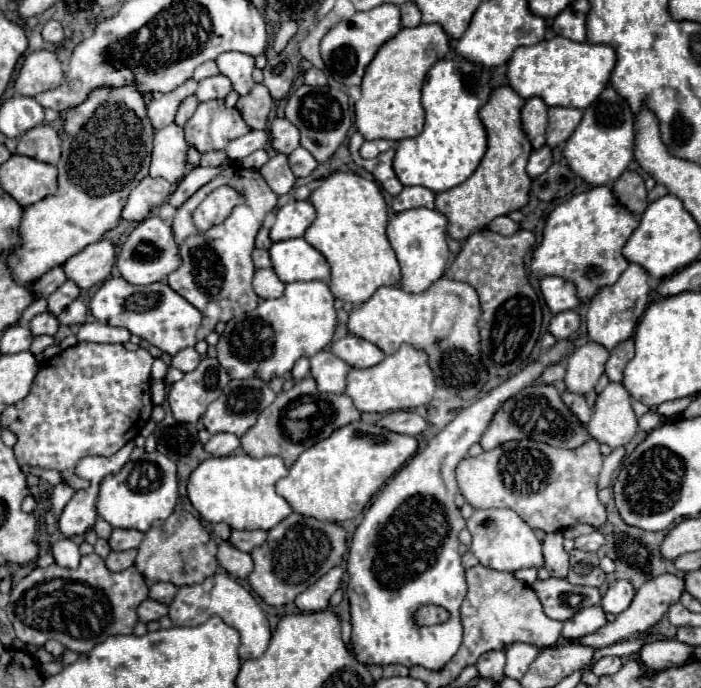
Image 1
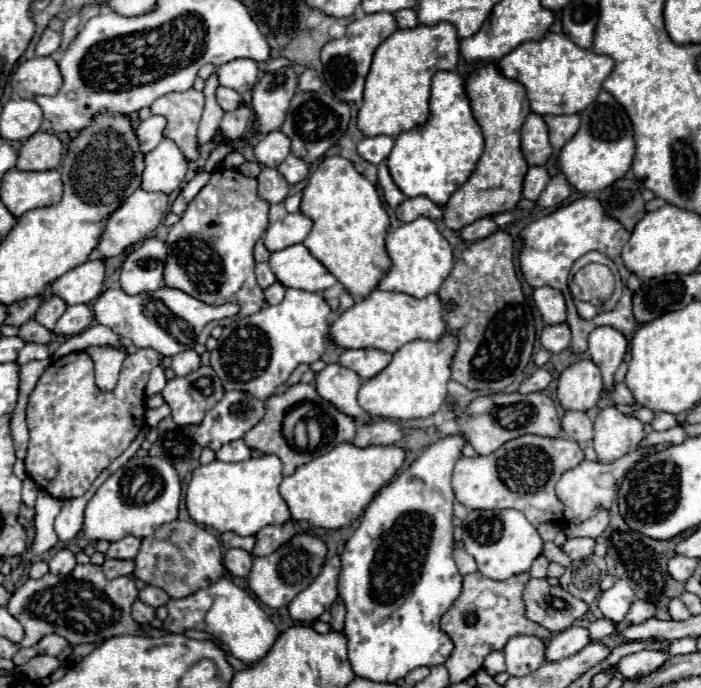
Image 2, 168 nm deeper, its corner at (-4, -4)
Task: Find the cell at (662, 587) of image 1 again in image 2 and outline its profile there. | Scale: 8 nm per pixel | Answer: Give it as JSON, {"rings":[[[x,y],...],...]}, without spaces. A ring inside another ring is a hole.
{"rings":[[[636,600],[632,604],[628,616],[624,618],[624,622],[618,624],[618,628],[626,628],[626,626],[632,626],[632,624],[642,624],[644,620],[648,620],[652,616],[654,616],[654,604],[644,602],[644,600]]]}

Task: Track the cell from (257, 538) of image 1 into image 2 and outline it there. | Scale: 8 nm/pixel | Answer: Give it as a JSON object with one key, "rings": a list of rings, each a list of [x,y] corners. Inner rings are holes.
{"rings":[[[288,522],[288,524],[282,524],[282,526],[266,526],[256,534],[258,542],[256,542],[252,554],[254,556],[268,556],[276,548],[284,546],[294,534],[296,534],[296,524],[294,522]]]}

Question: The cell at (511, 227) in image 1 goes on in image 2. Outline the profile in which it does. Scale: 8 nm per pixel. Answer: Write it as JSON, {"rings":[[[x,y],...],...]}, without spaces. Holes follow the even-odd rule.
{"rings":[[[480,218],[480,220],[476,220],[476,222],[468,224],[468,226],[464,226],[464,228],[458,230],[456,234],[458,234],[464,242],[476,242],[476,240],[480,240],[480,238],[486,238],[486,236],[494,234],[496,228],[498,228],[498,226],[492,222],[492,218]]]}

